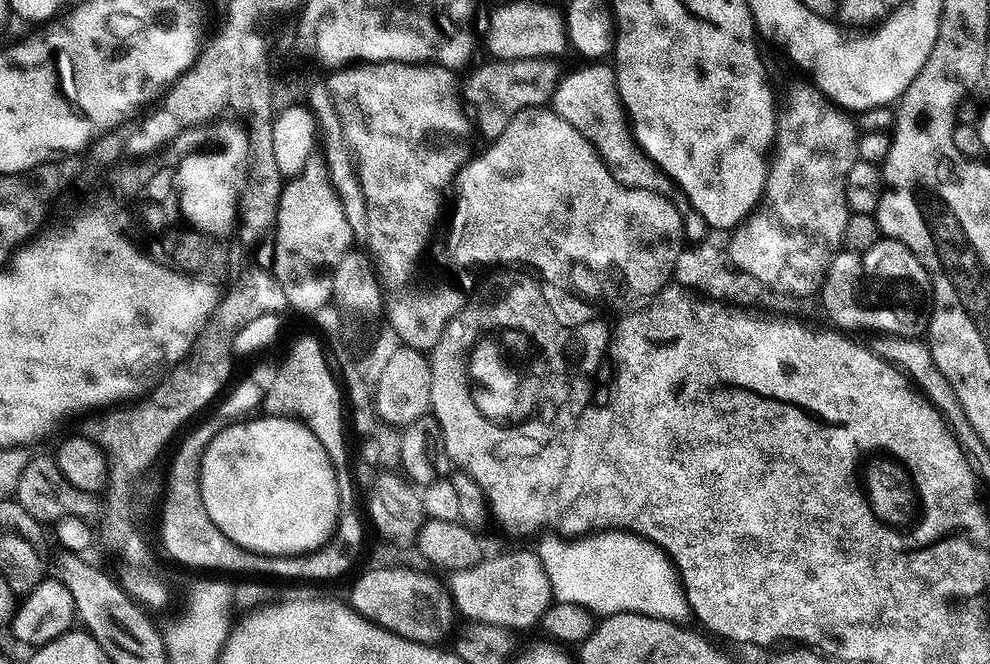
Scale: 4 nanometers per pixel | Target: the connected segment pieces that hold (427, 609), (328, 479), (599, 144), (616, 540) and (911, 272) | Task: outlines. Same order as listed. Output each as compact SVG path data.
M372 568L353 582L352 608L402 638L429 646L439 645L443 636L453 635L452 623L458 619L458 612L451 591L440 585L441 577L428 572L419 572L416 568Z
M261 415L261 420L248 420L243 422L232 422L223 428L217 436L210 442L210 446L205 450L204 457L200 463L200 489L202 490L202 502L206 506L206 514L238 546L242 546L251 552L260 552L264 556L298 556L305 552L312 552L315 548L320 548L332 536L336 530L336 517L340 515L340 499L338 498L338 478L334 474L334 466L322 450L322 442L310 434L310 430L296 420L287 420L284 416Z
M588 62L583 66L585 68L580 68L577 72L565 71L561 75L550 101L552 111L566 118L566 122L570 122L570 126L574 126L574 130L578 130L578 134L582 134L582 138L586 138L586 142L594 146L594 150L619 184L668 197L684 218L685 237L692 242L704 242L710 235L710 229L702 214L694 210L692 203L676 187L675 182L636 145L636 137L632 134L632 126L618 94L615 67L608 62Z
M596 530L572 539L559 534L549 535L539 537L540 545L535 545L534 551L542 562L542 568L550 580L553 597L557 601L577 603L588 608L593 614L637 612L673 622L684 622L684 619L689 619L690 609L684 586L671 560L657 544L652 544L634 532L623 530Z
M882 238L865 252L837 251L822 285L824 308L840 330L869 328L887 336L920 338L928 331L928 272L902 242Z

